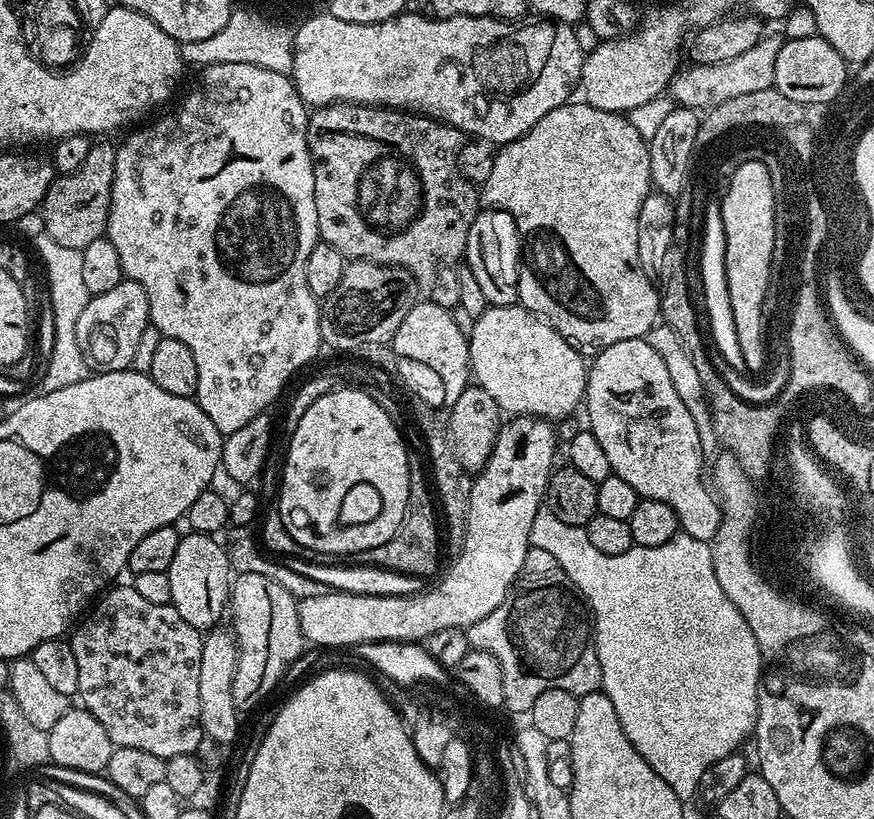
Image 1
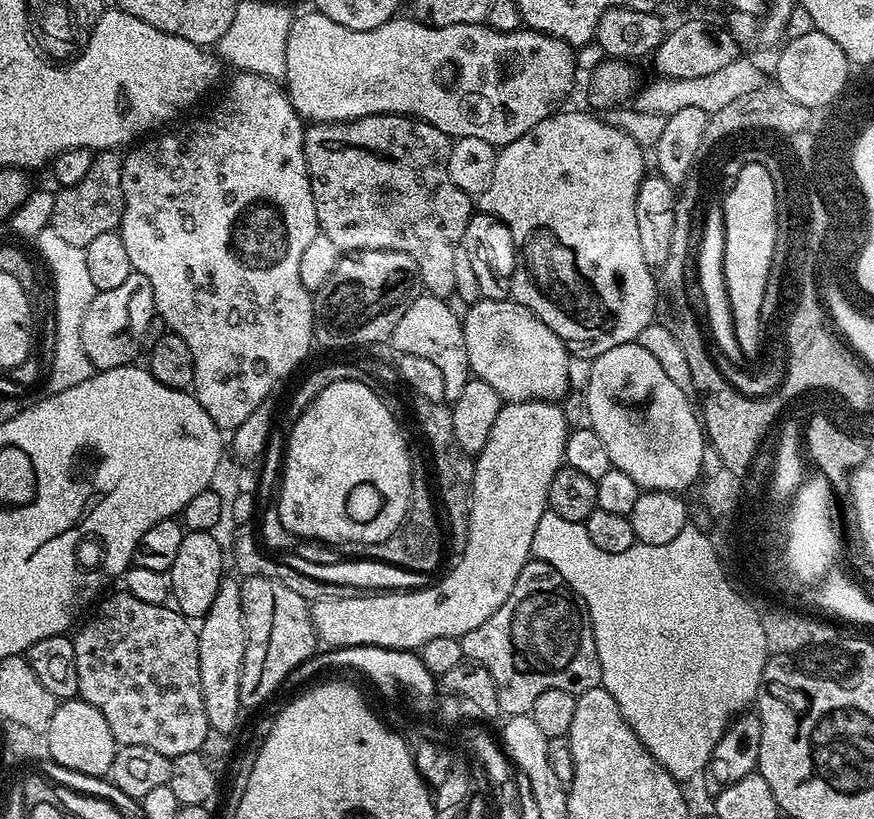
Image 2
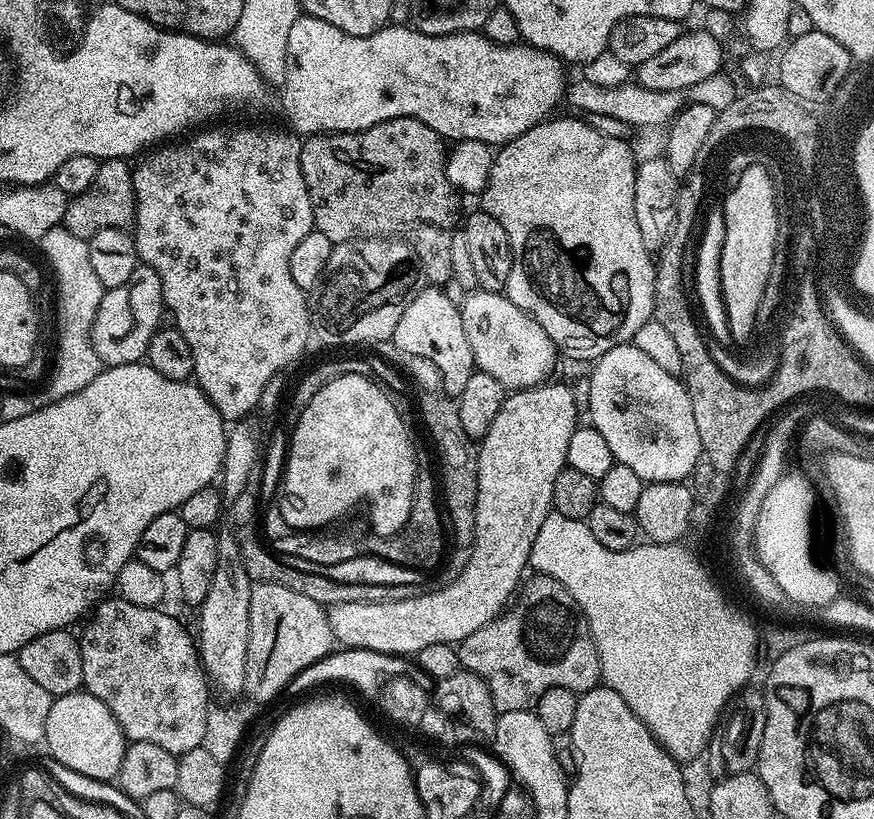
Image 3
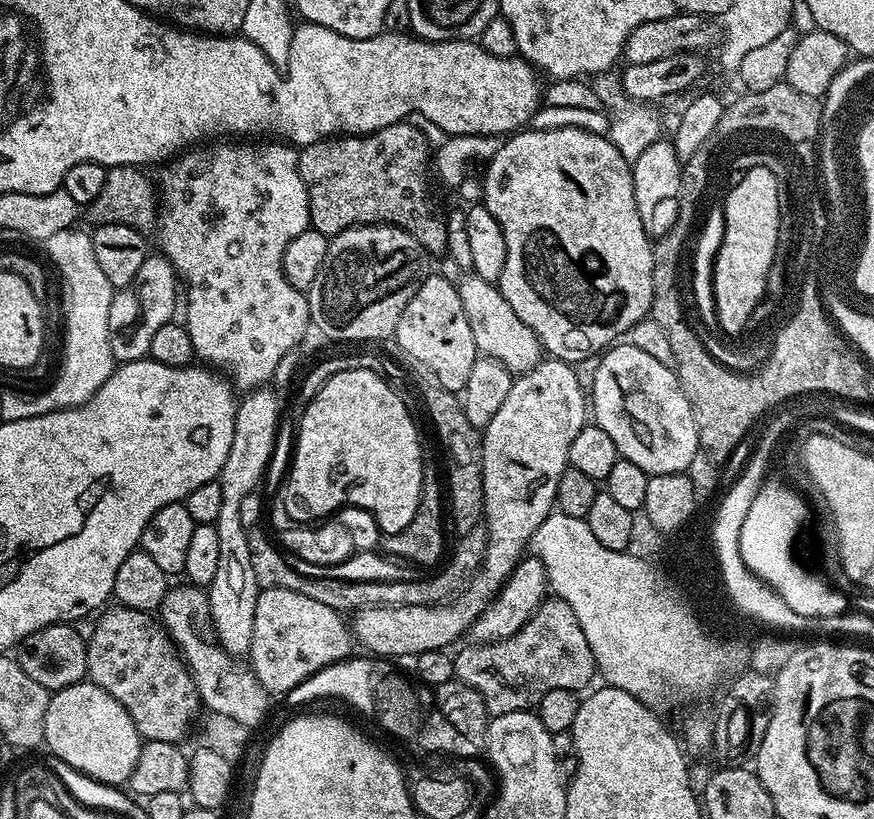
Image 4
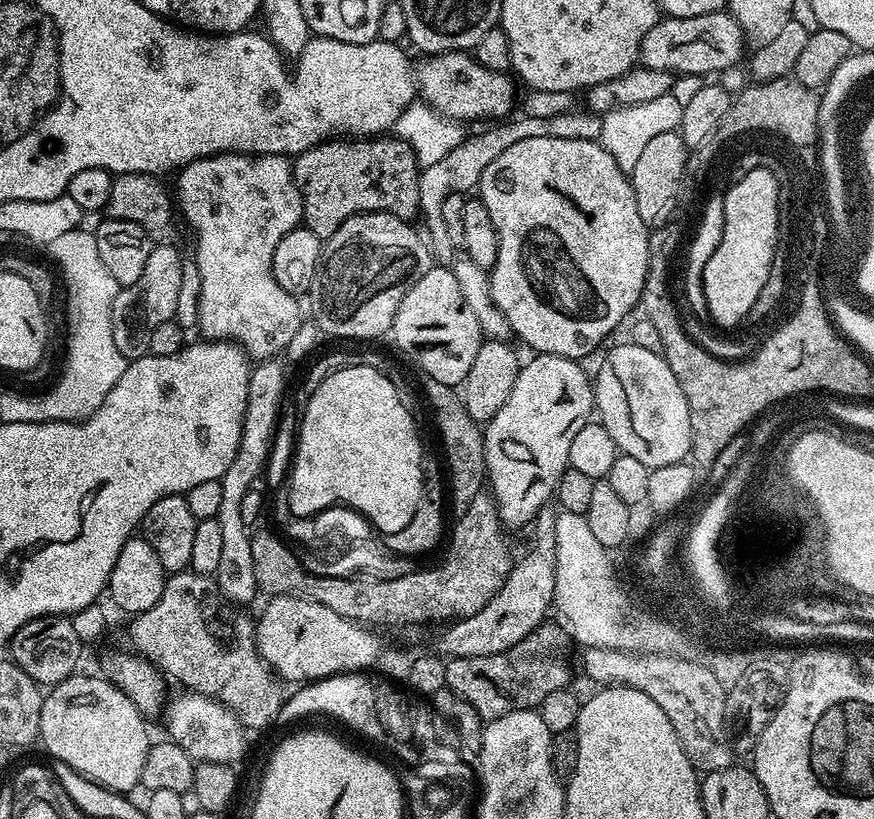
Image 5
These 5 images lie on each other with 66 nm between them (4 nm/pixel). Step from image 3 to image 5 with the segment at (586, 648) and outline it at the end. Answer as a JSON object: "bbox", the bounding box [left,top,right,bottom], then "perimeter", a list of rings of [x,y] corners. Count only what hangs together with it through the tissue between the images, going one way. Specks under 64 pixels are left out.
{"bbox":[446,622,573,722],"perimeter":[[[545,622],[538,625],[526,638],[522,638],[522,642],[518,642],[502,654],[490,654],[478,658],[451,657],[446,663],[446,686],[454,694],[466,698],[466,702],[474,706],[474,710],[485,722],[496,720],[499,716],[511,712],[539,709],[542,698],[546,698],[546,694],[554,694],[554,690],[562,690],[573,683],[572,668],[564,657],[568,644],[570,645],[570,636],[565,629],[563,632],[558,625]]]}

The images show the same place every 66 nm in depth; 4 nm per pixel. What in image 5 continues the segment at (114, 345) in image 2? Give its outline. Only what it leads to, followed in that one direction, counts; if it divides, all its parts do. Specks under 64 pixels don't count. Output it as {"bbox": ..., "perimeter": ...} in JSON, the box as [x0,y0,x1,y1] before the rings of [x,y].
{"bbox":[112,242,184,362],"perimeter":[[[160,242],[150,250],[150,258],[146,258],[146,266],[142,270],[138,282],[130,282],[130,286],[121,288],[114,298],[112,325],[114,326],[114,342],[118,350],[129,362],[139,356],[149,355],[150,334],[162,322],[173,319],[180,304],[180,291],[184,288],[184,272],[180,269],[180,252],[172,242]]]}

